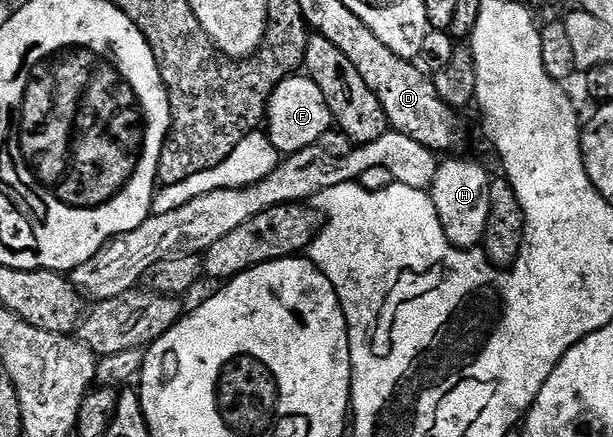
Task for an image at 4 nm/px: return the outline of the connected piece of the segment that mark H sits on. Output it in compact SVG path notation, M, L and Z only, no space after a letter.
M447 157L440 162L439 168L437 169L437 173L433 177L433 181L431 182L431 186L429 188L429 194L431 196L431 204L435 206L437 209L437 217L441 221L441 229L445 229L445 237L449 242L454 245L454 247L462 247L464 249L475 249L482 244L483 234L485 233L485 225L489 219L489 189L491 188L491 180L492 176L490 174L487 175L487 171L482 167L479 163L474 163L471 159L451 159L455 157Z

